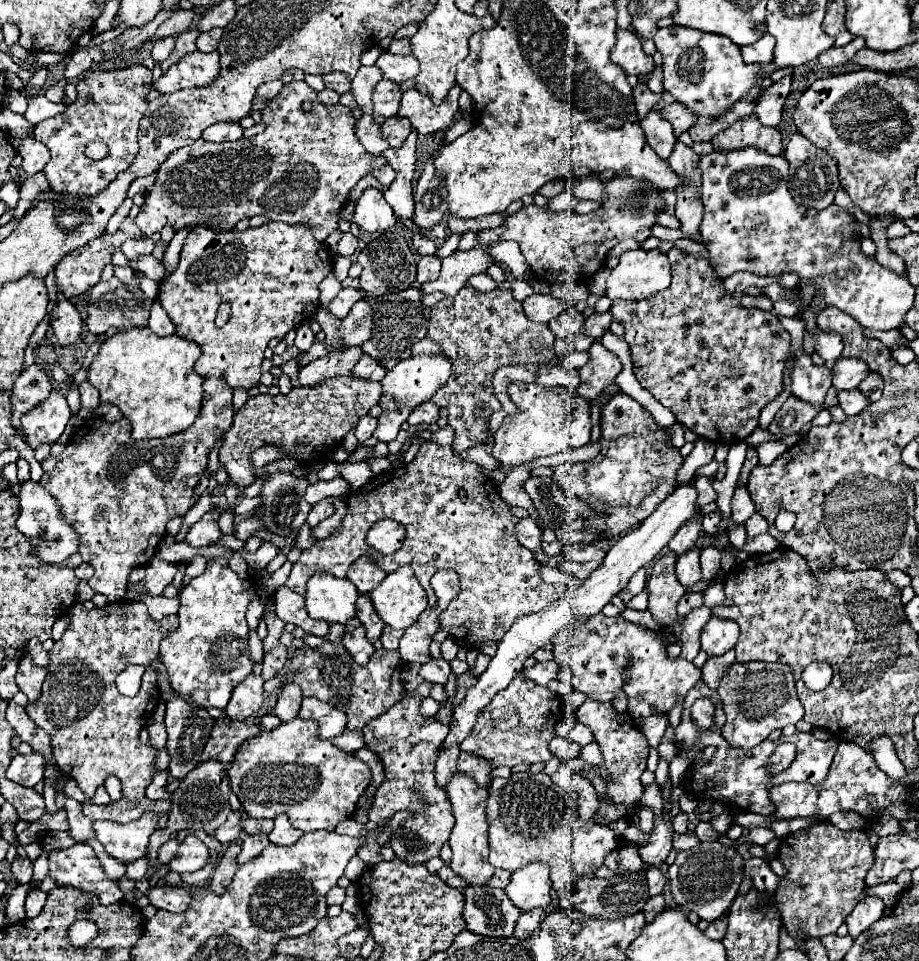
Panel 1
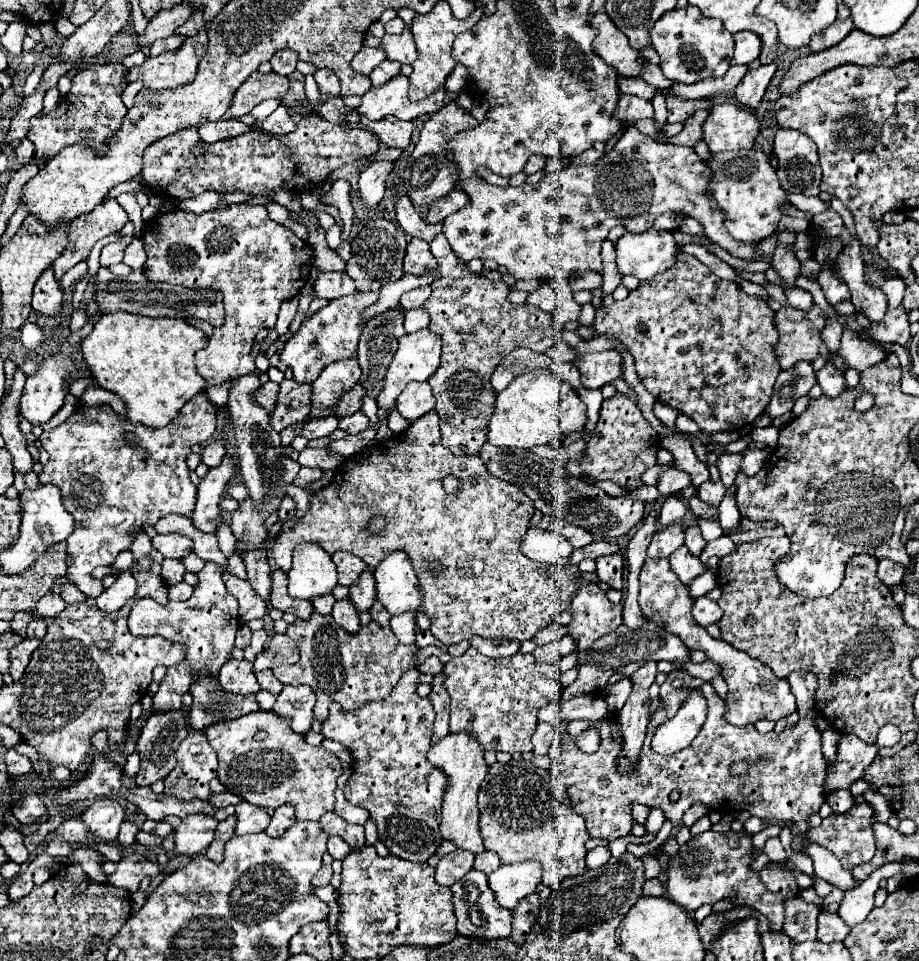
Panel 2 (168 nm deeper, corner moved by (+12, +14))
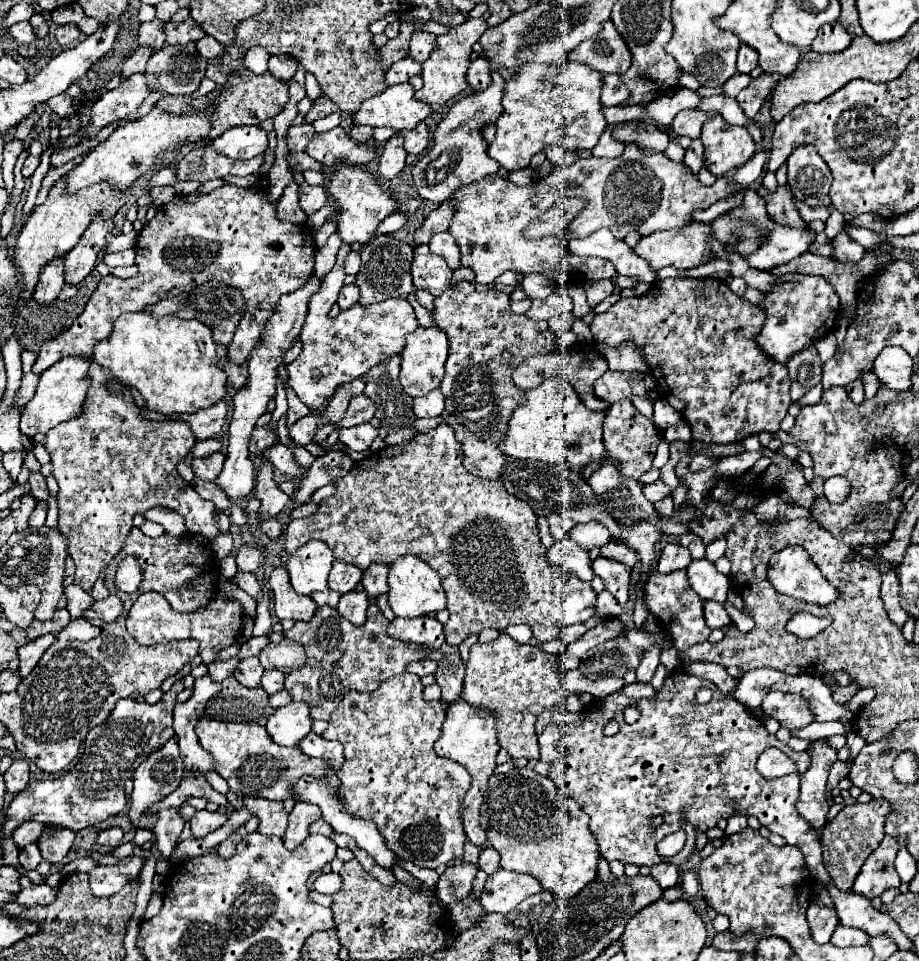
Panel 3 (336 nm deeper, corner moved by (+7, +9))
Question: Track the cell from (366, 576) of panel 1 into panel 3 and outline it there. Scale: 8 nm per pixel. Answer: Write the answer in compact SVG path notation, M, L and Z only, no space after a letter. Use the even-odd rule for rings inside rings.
M334 561L332 571L328 575L328 587L338 591L340 595L344 595L348 591L354 591L358 587L360 579L362 579L362 571L358 567Z

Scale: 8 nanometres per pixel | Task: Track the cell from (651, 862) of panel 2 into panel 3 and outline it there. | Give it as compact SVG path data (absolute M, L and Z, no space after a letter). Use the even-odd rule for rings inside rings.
M662 863L662 865L654 865L652 867L652 877L660 883L662 889L674 887L680 881L680 869L672 863Z

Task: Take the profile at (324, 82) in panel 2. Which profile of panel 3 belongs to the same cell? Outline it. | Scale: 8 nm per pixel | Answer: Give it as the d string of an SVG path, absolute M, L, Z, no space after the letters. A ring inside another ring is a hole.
M320 97L320 101L318 101L318 103L314 103L314 107L306 113L304 123L314 123L316 119L322 119L322 117L326 117L326 115L334 113L334 111L338 111L336 103L334 103L334 101L330 101L330 99L326 99L326 97Z

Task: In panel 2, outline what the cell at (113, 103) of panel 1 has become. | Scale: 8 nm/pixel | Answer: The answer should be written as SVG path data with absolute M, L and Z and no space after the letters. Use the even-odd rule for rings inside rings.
M93 64L79 70L73 76L73 86L67 96L59 100L59 106L47 114L37 114L31 118L27 138L35 144L35 160L51 160L57 152L67 146L83 144L93 148L99 156L105 156L109 150L109 140L117 134L127 106L121 102L121 94L127 86L127 68L117 64Z

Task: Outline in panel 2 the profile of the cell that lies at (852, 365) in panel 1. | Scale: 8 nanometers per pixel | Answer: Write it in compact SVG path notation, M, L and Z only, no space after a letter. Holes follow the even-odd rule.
M845 330L843 338L841 338L841 346L837 352L825 352L823 358L827 362L833 362L835 356L843 358L845 368L855 368L855 370L865 370L877 362L883 360L887 352L879 346L873 346L871 342L861 340L853 330Z

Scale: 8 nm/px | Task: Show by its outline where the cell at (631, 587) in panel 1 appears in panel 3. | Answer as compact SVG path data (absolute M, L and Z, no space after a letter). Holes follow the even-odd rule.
M598 557L592 563L594 573L604 581L606 591L610 591L620 605L628 601L628 589L630 589L630 573L632 569L628 565L622 565L618 561Z

